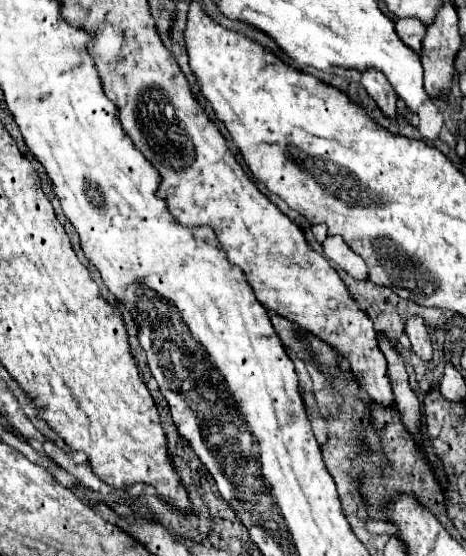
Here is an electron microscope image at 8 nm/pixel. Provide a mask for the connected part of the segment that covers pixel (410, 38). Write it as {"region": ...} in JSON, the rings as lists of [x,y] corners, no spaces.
{"region":[[[417,17],[397,19],[395,29],[403,43],[407,43],[411,49],[417,49],[417,53],[421,51],[421,39],[425,35],[425,23],[421,19],[417,19]]]}

